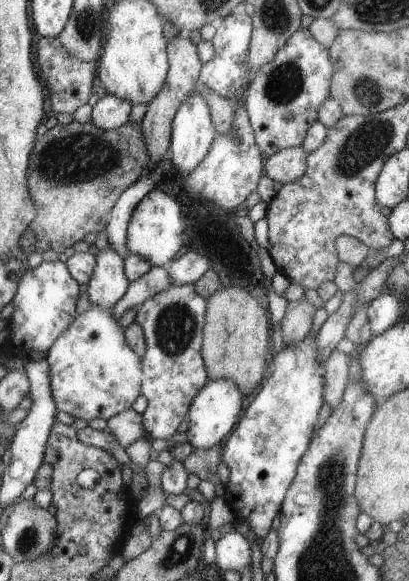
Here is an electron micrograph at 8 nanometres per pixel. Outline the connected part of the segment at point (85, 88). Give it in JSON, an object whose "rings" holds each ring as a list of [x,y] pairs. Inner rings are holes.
{"rings":[[[57,36],[53,38],[39,38],[36,41],[36,61],[42,69],[42,75],[46,77],[48,85],[48,107],[52,113],[72,114],[78,107],[88,101],[97,85],[94,73],[97,63],[94,61],[78,61],[76,57],[68,55],[68,51],[62,47]]]}

